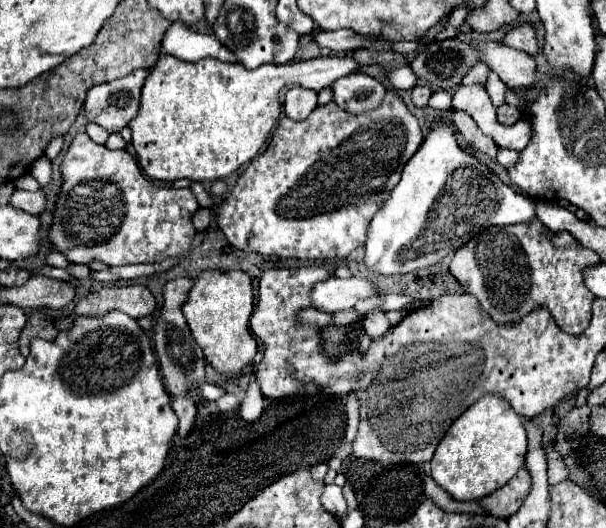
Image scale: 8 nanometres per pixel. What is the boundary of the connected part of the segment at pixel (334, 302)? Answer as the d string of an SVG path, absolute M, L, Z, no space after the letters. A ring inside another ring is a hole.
M329 277L321 283L315 283L309 297L311 297L311 305L317 311L335 313L341 309L349 309L359 299L367 299L377 293L379 293L377 285L365 277L349 277L349 279Z

